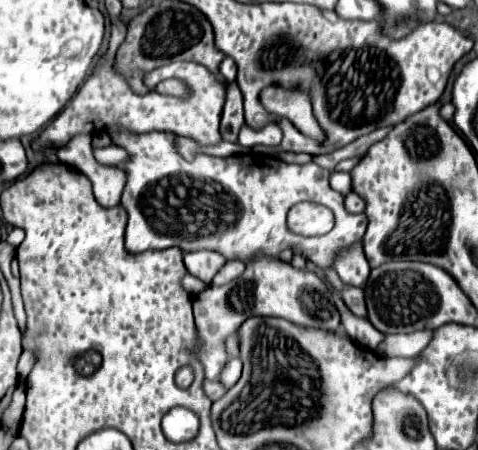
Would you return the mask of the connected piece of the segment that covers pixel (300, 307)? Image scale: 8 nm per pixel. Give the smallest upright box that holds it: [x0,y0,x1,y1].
[194,256,340,380]

